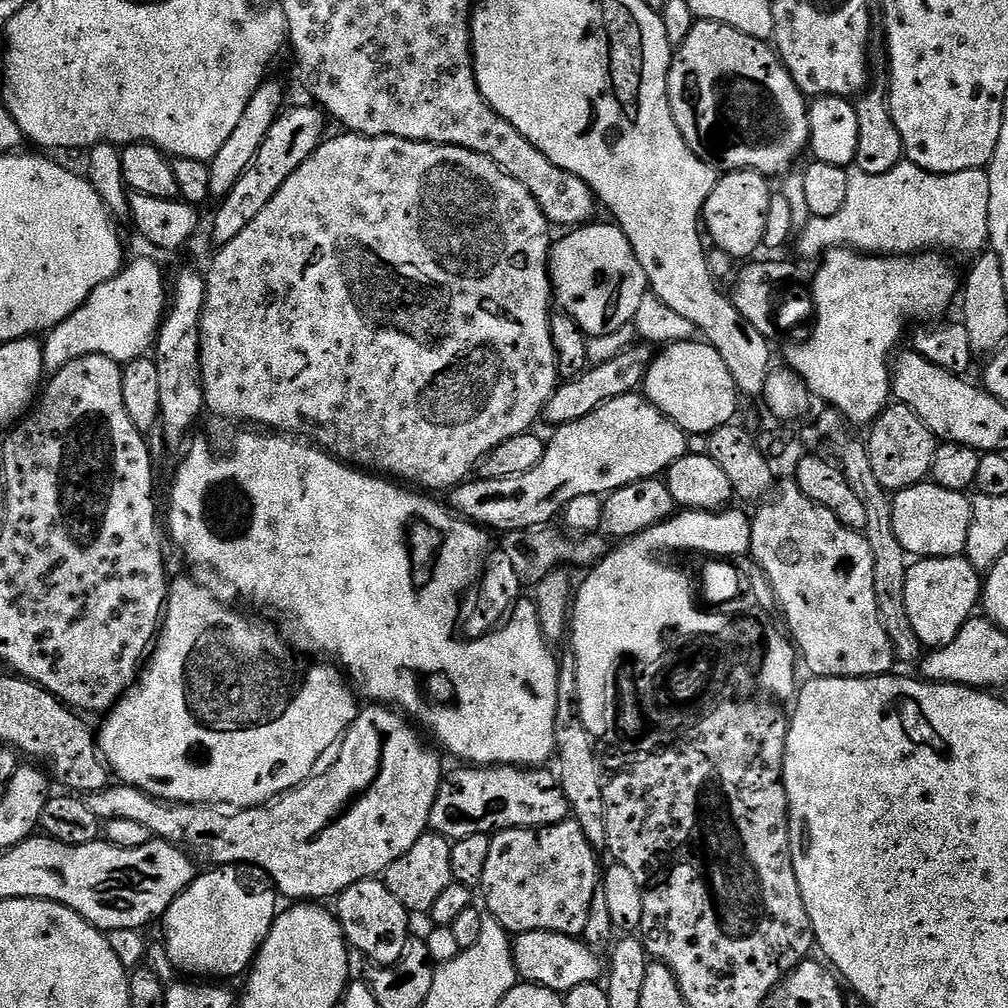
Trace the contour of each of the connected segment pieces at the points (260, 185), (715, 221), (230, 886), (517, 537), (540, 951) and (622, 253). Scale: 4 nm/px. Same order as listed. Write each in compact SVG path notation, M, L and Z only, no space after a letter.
M316 106L290 108L281 111L274 126L270 126L270 134L266 134L266 142L258 146L258 154L254 154L254 162L250 162L246 174L242 174L234 190L230 190L230 194L219 201L220 209L212 220L212 236L217 240L217 245L223 246L238 238L238 234L242 234L242 230L246 230L246 226L250 226L258 214L262 214L270 198L282 190L282 182L286 182L286 178L290 178L290 174L294 174L294 170L298 170L298 166L302 166L302 162L311 158L314 150L318 150L318 146L324 143L325 113Z
M724 172L717 179L714 190L706 202L702 217L703 227L710 240L712 235L711 243L721 248L727 256L731 256L733 261L747 261L761 251L767 210L774 193L771 187L768 188L768 184L769 177L760 172Z
M226 864L208 871L212 872L201 871L192 885L164 911L164 944L168 947L168 956L173 966L180 972L189 972L192 975L189 977L243 977L251 969L278 915L276 884L268 877L266 870L256 868L253 864Z
M548 526L527 532L510 532L503 535L500 548L508 554L518 578L525 587L536 587L542 578L548 577L550 573L557 571L561 566L568 566L564 564L574 563L578 566L586 566L585 568L594 566L610 551L609 541L601 533L587 533L574 537L561 529L558 529L559 531L554 529L555 527Z
M530 930L529 932L519 933L512 941L512 953L516 962L517 977L523 983L537 984L546 990L554 990L561 994L567 994L570 990L574 990L574 986L582 986L583 984L595 984L603 981L606 976L606 964L602 959L601 953L597 949L592 948L587 942L578 936L570 934L558 934L550 930Z
M589 222L565 231L568 233L561 240L559 237L553 243L552 254L548 257L548 273L552 276L555 303L566 315L576 320L588 338L602 334L614 334L614 330L633 323L638 314L638 306L642 306L642 298L650 292L646 274L642 266L638 266L638 258L624 231L614 222L596 223Z

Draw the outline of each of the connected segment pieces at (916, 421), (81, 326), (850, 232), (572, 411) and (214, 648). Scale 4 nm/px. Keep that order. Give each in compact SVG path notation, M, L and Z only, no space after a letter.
M899 402L889 403L880 417L872 421L867 432L866 447L870 454L870 470L874 470L878 482L888 493L895 494L903 488L913 488L929 479L938 441L926 422L922 422L922 418L914 414L914 410Z
M136 260L131 264L132 261L114 278L99 284L90 294L90 298L86 298L86 302L82 302L82 306L78 306L78 310L70 314L70 318L66 318L58 327L47 333L44 365L49 373L54 374L70 362L94 354L117 360L123 366L153 351L156 338L160 335L160 325L164 322L166 309L170 304L170 292L167 287L164 289L164 272L158 261Z
M907 162L894 166L894 170L886 170L886 174L866 174L852 166L848 168L848 181L850 190L846 190L846 203L838 214L830 214L830 218L814 216L805 228L799 229L802 255L820 258L831 248L850 248L865 254L885 256L906 256L925 250L939 250L944 254L979 254L989 243L990 178L983 168L939 176L937 172L927 172Z
M640 342L610 362L588 366L572 379L565 379L544 407L543 419L549 420L552 426L578 422L578 418L586 418L586 414L598 410L598 406L619 396L635 393L644 383L644 375L652 365L653 355L653 349L647 343Z
M173 579L168 589L168 607L164 610L164 623L136 683L124 693L115 708L103 717L104 725L98 728L100 751L119 781L133 784L156 799L166 800L170 804L222 804L233 809L259 808L271 804L292 789L305 784L317 771L316 763L341 743L348 728L356 721L357 693L350 687L345 673L339 667L328 664L311 664L308 660L296 661L295 654L284 645L284 640L278 633L264 632L258 621L227 608L222 601L216 600L210 589L203 588L192 580Z

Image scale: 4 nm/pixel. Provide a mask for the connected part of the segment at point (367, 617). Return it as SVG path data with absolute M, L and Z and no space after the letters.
M244 430L244 433L233 442L232 453L229 456L215 456L206 441L195 440L191 441L192 449L189 450L188 457L181 462L180 469L172 480L168 516L166 512L166 528L170 533L171 543L173 540L194 563L216 568L217 574L226 583L233 584L242 595L249 596L254 603L261 604L264 608L273 608L274 611L281 612L286 619L293 620L297 630L318 651L333 656L328 657L333 661L340 660L336 661L339 667L347 673L351 683L361 693L364 691L369 696L369 701L391 706L411 717L421 729L428 728L429 734L437 740L435 743L445 753L448 751L450 755L457 756L460 762L467 762L472 766L511 764L530 768L547 765L549 763L547 760L551 761L557 755L555 711L558 710L560 661L553 645L549 644L540 629L540 618L535 611L513 611L502 628L489 632L480 639L452 640L456 636L456 630L458 634L458 625L462 620L460 599L468 591L470 593L473 591L474 585L481 578L485 559L490 552L489 533L481 525L457 514L447 503L444 505L431 500L436 498L423 491L401 486L380 474L357 470L353 465L337 460L323 448L288 434L265 434L260 430Z

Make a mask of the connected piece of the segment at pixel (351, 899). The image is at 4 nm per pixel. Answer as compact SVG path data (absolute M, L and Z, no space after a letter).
M373 878L354 882L354 886L340 893L335 904L334 911L344 931L344 937L355 951L357 948L362 955L369 956L372 959L371 963L376 966L399 962L410 939L410 913L402 906L402 902L398 902L398 898L394 898L394 894L390 894L383 879Z

